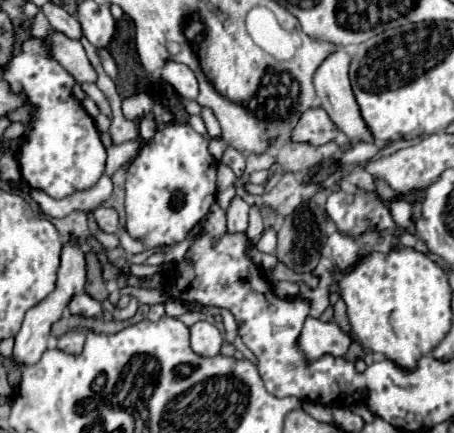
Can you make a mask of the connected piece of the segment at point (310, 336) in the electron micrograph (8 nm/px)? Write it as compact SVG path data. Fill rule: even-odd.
M307 318L297 338L297 348L307 362L319 360L325 354L341 358L347 354L349 346L351 338L343 334L337 324L321 322L317 318Z

